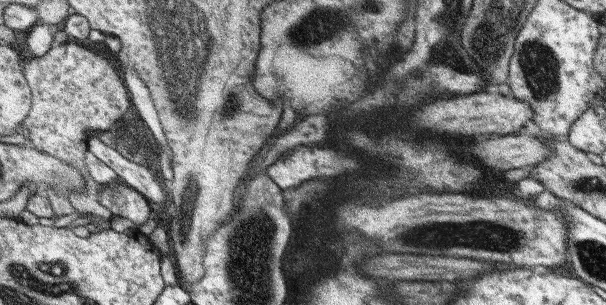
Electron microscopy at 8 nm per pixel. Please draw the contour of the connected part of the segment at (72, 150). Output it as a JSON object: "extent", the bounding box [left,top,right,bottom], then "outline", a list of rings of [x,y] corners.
{"extent":[24,43,132,222],"outline":[[[61,43],[45,55],[26,61],[24,67],[26,79],[34,92],[34,104],[24,124],[30,134],[30,146],[75,166],[85,178],[87,187],[81,193],[70,191],[67,194],[71,207],[80,215],[94,215],[109,222],[113,214],[99,201],[103,186],[89,175],[85,154],[89,150],[88,139],[92,131],[113,130],[123,113],[129,111],[132,97],[127,93],[128,88],[107,57],[97,55],[80,43]]]}

